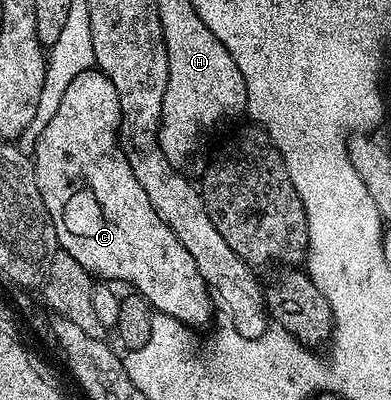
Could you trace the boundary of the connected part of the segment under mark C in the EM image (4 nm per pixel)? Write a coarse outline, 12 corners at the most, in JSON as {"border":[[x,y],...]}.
{"border":[[79,73],[31,153],[57,246],[198,329],[215,304]]}

